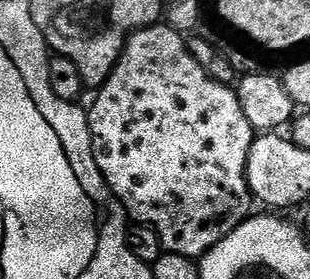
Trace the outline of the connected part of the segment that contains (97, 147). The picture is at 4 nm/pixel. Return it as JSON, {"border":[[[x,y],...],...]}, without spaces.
{"border":[[[153,25],[143,27],[141,31],[133,31],[127,36],[124,52],[121,53],[115,69],[110,77],[95,92],[96,100],[88,111],[88,128],[92,134],[92,152],[99,178],[103,179],[109,192],[115,195],[122,204],[129,220],[145,227],[153,227],[158,233],[160,244],[170,255],[181,255],[187,259],[199,260],[218,241],[222,241],[228,234],[249,218],[248,203],[250,192],[248,189],[248,154],[252,148],[254,132],[250,121],[246,121],[246,113],[242,113],[242,105],[238,101],[235,90],[227,83],[220,83],[194,61],[188,52],[188,45],[183,34],[175,31],[169,25]]]}

